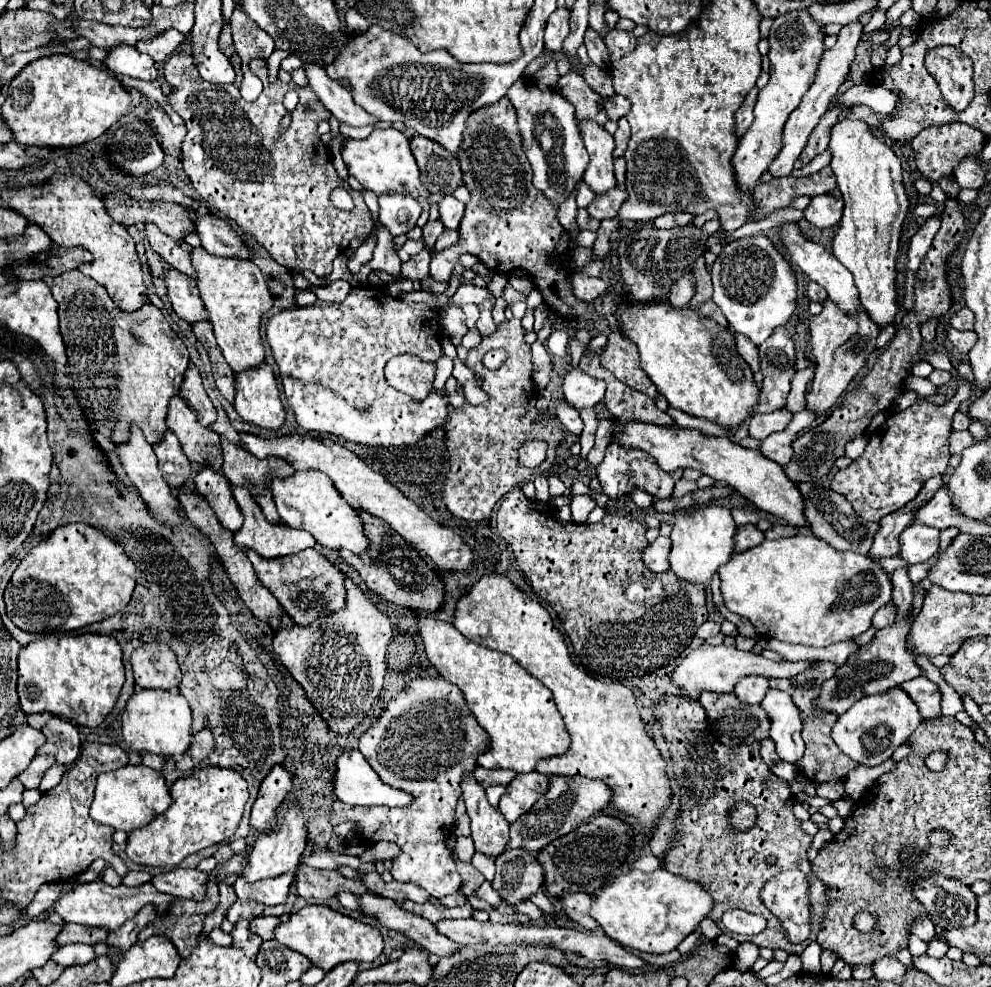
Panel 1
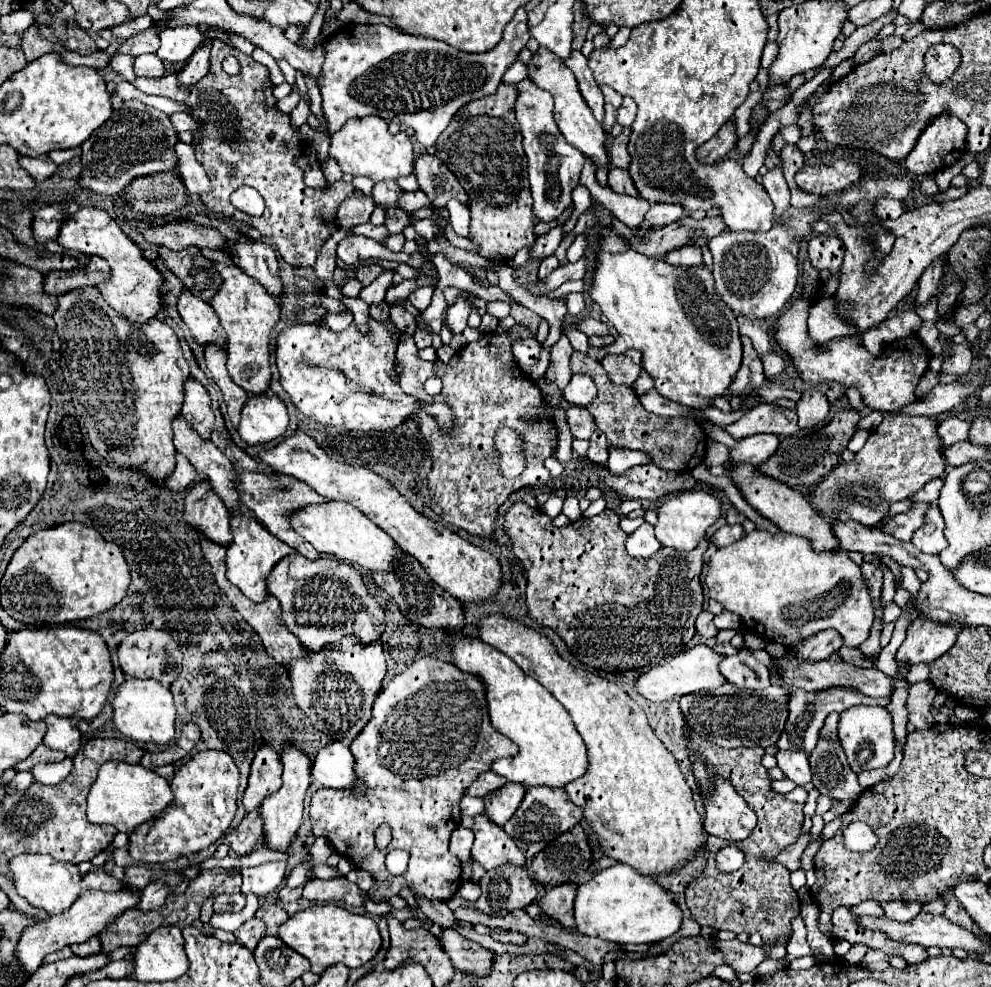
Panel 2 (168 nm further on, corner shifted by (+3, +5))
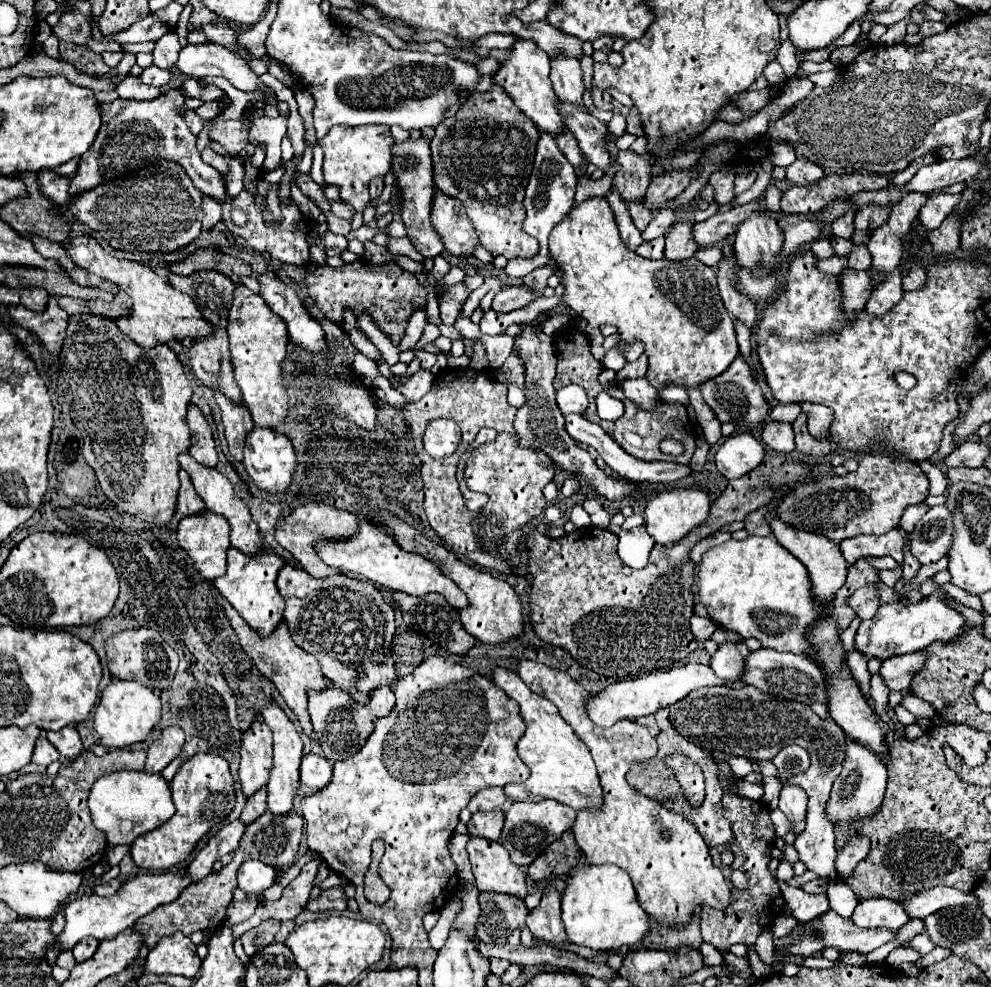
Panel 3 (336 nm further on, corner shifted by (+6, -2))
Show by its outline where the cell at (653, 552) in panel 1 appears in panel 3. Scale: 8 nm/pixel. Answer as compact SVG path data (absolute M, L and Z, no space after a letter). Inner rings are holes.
M645 525L619 533L619 557L633 569L641 569L647 565L649 551L653 549L653 545L655 543L651 535L645 531Z

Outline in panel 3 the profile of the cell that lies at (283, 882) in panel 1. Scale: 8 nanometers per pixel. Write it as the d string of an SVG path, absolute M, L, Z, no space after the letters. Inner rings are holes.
M245 861L237 871L237 883L247 895L259 897L275 883L275 875L277 873L271 865L265 865L261 861Z

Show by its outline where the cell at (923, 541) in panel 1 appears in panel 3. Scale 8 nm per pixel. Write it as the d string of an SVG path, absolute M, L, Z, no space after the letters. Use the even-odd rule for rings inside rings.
M945 505L931 507L911 533L911 553L921 565L935 563L949 553L953 541L953 513Z

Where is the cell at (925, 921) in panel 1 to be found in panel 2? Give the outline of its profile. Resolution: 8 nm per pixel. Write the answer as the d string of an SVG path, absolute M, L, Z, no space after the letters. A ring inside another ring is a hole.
M884 902L882 904L886 916L896 922L914 920L922 912L922 904L918 902Z

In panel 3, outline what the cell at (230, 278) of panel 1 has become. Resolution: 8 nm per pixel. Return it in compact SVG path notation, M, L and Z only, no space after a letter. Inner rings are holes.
M237 285L227 331L235 381L243 393L245 407L251 411L257 427L275 429L289 413L289 397L283 383L283 361L289 343L285 321L267 307L261 295L253 295L245 285Z

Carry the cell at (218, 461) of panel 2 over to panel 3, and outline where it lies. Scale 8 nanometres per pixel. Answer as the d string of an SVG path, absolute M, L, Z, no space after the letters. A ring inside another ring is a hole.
M181 453L181 455L179 455L179 463L181 463L181 469L185 469L185 471L189 473L191 483L193 483L197 495L199 495L199 497L205 501L205 505L207 505L207 511L211 511L211 513L221 513L221 515L229 521L229 525L231 525L231 545L233 545L235 549L241 549L241 553L245 553L245 555L261 553L261 551L265 549L265 545L263 545L263 541L259 539L259 527L257 527L257 523L251 519L251 513L249 513L247 505L235 495L235 491L233 491L229 479L223 477L217 469L207 469L207 467L203 467L203 465L197 463L189 453Z

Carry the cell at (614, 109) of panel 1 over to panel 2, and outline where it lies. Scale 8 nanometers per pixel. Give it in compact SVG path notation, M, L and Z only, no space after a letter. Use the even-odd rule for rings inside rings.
M626 96L624 102L622 102L622 106L620 106L618 112L616 112L616 120L618 120L618 124L622 124L622 126L632 126L634 116L636 116L636 102Z

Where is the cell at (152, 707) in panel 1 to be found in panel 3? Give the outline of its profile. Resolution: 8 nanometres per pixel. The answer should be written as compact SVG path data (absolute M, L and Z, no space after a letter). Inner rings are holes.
M111 679L111 683L103 689L101 701L93 713L93 727L99 733L101 745L109 749L125 749L133 743L145 741L151 729L157 725L161 717L161 699L149 687L143 687L137 681L121 681Z

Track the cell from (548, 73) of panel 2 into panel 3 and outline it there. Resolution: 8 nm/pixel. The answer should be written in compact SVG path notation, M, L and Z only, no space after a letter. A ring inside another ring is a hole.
M517 39L511 47L511 57L505 59L499 67L499 71L495 75L491 75L493 83L497 83L499 87L503 87L509 97L513 99L513 103L541 129L547 131L551 135L561 133L563 127L563 119L557 111L557 95L551 87L551 79L549 79L549 57L545 51L541 51L537 47L537 43L533 43L531 39Z

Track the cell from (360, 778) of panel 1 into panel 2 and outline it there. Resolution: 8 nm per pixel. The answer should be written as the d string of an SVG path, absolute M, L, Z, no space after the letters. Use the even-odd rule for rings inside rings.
M332 742L322 748L312 764L312 778L324 788L348 788L354 794L364 794L364 784L354 772L354 756L350 746Z

